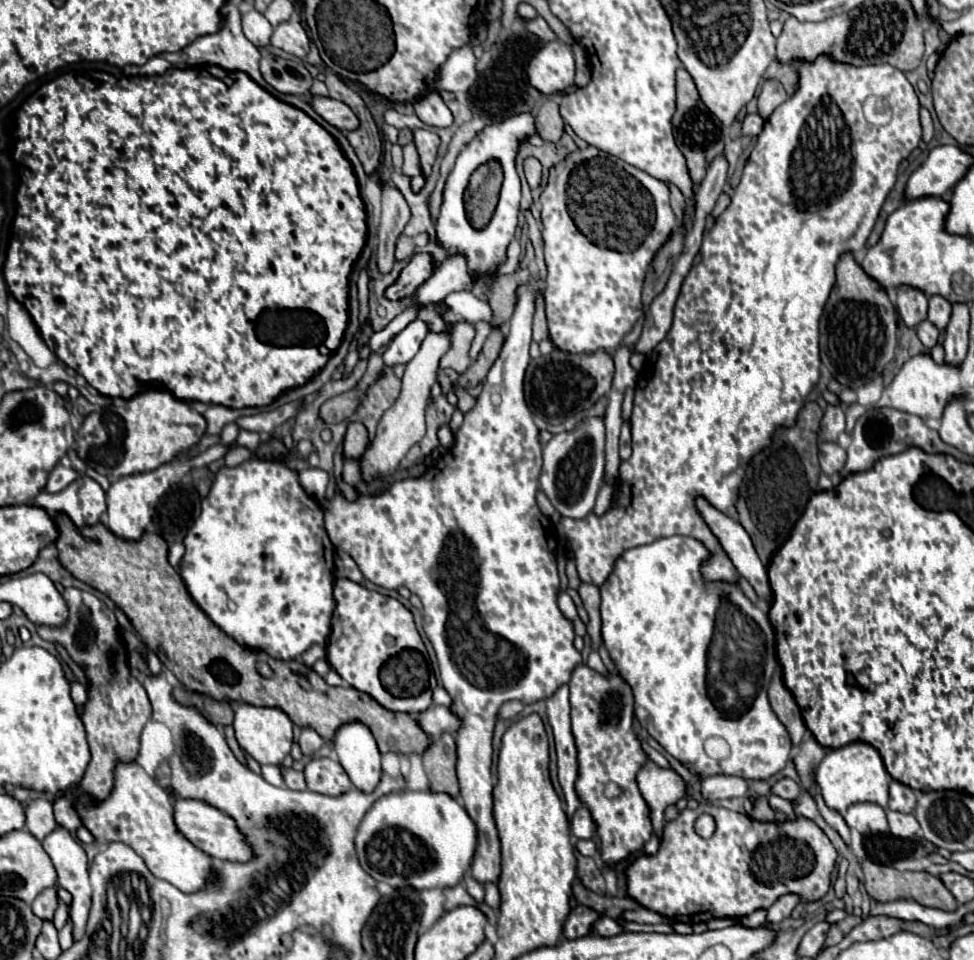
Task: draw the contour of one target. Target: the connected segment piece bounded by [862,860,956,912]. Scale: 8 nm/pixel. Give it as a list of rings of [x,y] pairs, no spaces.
[[[862,860],[862,876],[864,876],[864,886],[868,890],[868,894],[874,900],[880,902],[890,902],[890,900],[898,900],[898,898],[914,898],[916,902],[924,904],[924,906],[932,906],[932,908],[944,908],[944,910],[956,910],[956,900],[950,894],[950,890],[942,884],[942,880],[938,876],[932,876],[930,872],[898,872],[892,866],[886,864],[876,864],[870,860]]]

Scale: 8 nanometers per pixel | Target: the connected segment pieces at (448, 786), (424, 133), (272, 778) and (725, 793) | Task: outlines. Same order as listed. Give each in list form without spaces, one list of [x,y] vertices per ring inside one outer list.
[[[444,732],[440,738],[432,738],[430,746],[422,752],[422,762],[432,792],[448,792],[450,796],[458,796],[456,742],[450,732]]]
[[[414,130],[414,144],[416,144],[416,150],[420,154],[420,166],[422,166],[422,172],[424,176],[428,176],[432,172],[432,166],[436,162],[436,156],[438,156],[438,146],[440,146],[440,136],[430,132],[430,130]]]
[[[261,765],[262,777],[270,784],[282,784],[282,774],[279,766]]]
[[[716,774],[708,776],[702,782],[702,794],[708,800],[720,800],[720,798],[736,798],[744,796],[748,790],[748,780],[740,776],[726,776],[726,774]]]

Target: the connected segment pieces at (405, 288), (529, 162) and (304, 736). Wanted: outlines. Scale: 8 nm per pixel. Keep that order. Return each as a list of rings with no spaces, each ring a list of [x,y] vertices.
[[[414,254],[408,266],[402,270],[394,286],[386,290],[386,298],[398,300],[416,292],[434,274],[434,258],[430,254]]]
[[[526,158],[524,160],[524,174],[526,174],[526,180],[530,184],[530,188],[538,188],[540,182],[542,182],[542,166],[536,158]]]
[[[302,728],[298,744],[300,744],[300,748],[302,748],[302,752],[306,756],[312,756],[324,744],[324,738],[316,730],[312,730],[312,728]]]

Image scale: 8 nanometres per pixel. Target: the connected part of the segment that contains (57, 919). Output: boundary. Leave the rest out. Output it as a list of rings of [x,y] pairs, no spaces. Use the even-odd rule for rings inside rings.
[[[58,898],[58,908],[56,908],[56,912],[54,912],[52,922],[54,922],[54,926],[60,930],[60,928],[66,924],[66,918],[68,918],[68,906]]]

